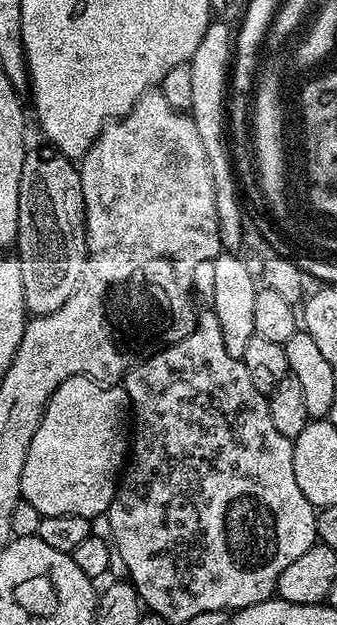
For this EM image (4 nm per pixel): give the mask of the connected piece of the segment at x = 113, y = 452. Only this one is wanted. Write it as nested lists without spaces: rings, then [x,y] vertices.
[[[89,376],[68,377],[64,383],[51,395],[49,402],[45,404],[45,414],[35,431],[35,439],[31,439],[31,447],[27,447],[27,463],[23,463],[23,479],[21,480],[21,496],[24,501],[31,503],[35,511],[39,511],[42,517],[47,515],[83,515],[90,519],[108,514],[109,504],[113,502],[113,496],[117,494],[119,478],[123,472],[123,466],[127,461],[127,454],[131,449],[131,406],[129,397],[124,388],[116,384],[102,383]]]

